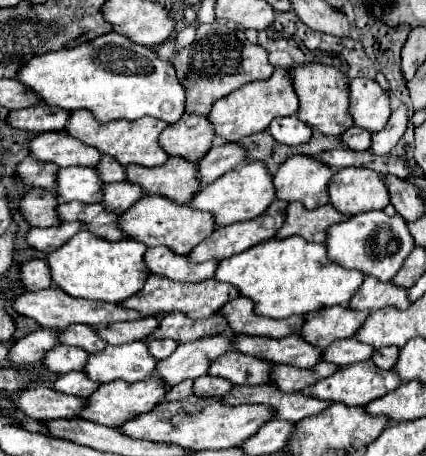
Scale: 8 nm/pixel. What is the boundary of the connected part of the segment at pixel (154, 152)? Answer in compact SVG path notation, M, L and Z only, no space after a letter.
M79 110L71 114L69 124L65 126L65 130L75 136L77 140L95 146L97 150L101 150L101 154L109 154L113 158L117 158L123 166L129 164L141 164L141 166L161 166L169 160L169 154L165 152L165 148L161 148L159 144L159 134L167 128L169 124L163 120L155 120L155 118L139 118L137 122L129 122L129 120L113 120L113 122L99 122L89 110Z

